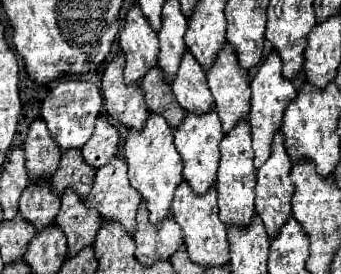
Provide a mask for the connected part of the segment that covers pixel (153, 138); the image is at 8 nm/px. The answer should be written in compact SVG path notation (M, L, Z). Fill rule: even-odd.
M149 113L143 131L129 131L129 137L125 141L125 157L129 165L129 181L133 189L141 195L141 199L147 203L149 221L159 227L161 221L171 215L171 201L175 189L179 187L179 183L183 183L183 161L179 151L175 149L173 131L167 121L157 113Z

